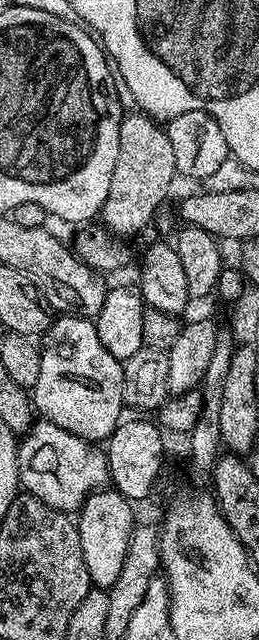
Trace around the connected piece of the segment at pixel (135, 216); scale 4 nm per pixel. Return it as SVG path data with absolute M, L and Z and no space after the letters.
M138 110L128 111L119 123L117 166L113 166L113 182L103 203L102 227L113 236L132 238L146 224L154 221L160 208L168 203L171 183L177 180L173 145L166 127L154 116Z

